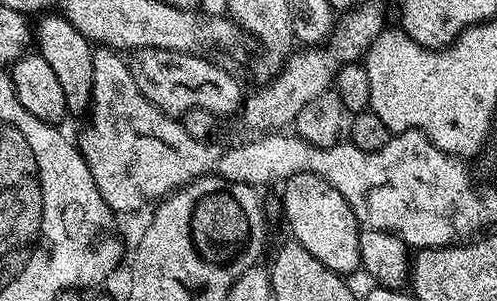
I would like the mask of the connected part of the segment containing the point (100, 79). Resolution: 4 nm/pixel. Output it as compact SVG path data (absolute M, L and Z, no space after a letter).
M109 48L95 49L92 56L92 100L90 101L90 109L86 120L86 127L83 128L82 135L76 138L76 145L82 151L82 159L88 164L88 172L92 172L92 180L96 180L96 188L100 192L100 196L104 196L104 204L108 204L108 208L119 215L130 214L133 210L140 209L141 206L148 205L147 207L149 207L151 204L167 197L171 192L188 185L194 179L209 175L215 169L220 157L220 150L213 146L213 141L201 142L192 136L188 136L188 132L184 132L181 121L177 117L165 114L160 108L156 108L156 104L152 104L144 96L144 92L140 92L140 88L136 88L136 80L130 71L129 61L121 53Z

